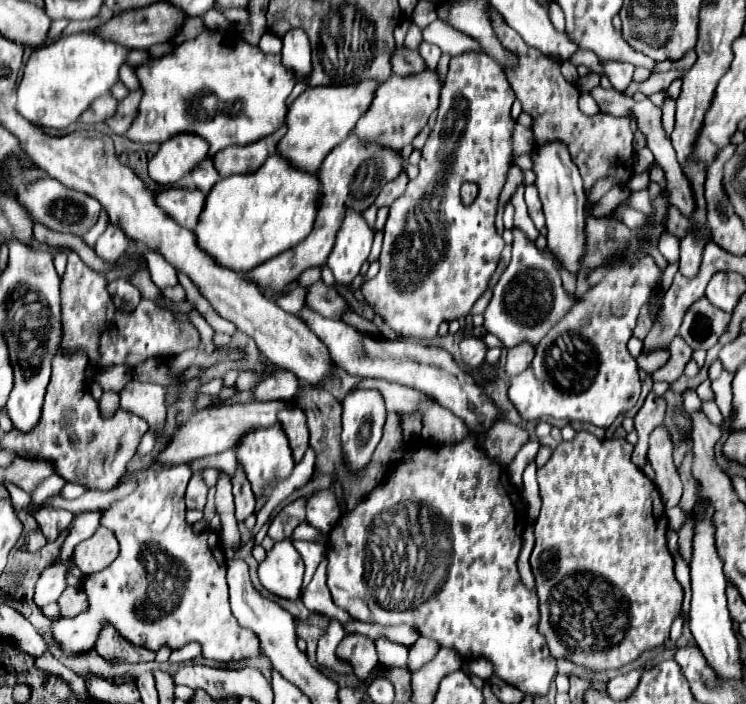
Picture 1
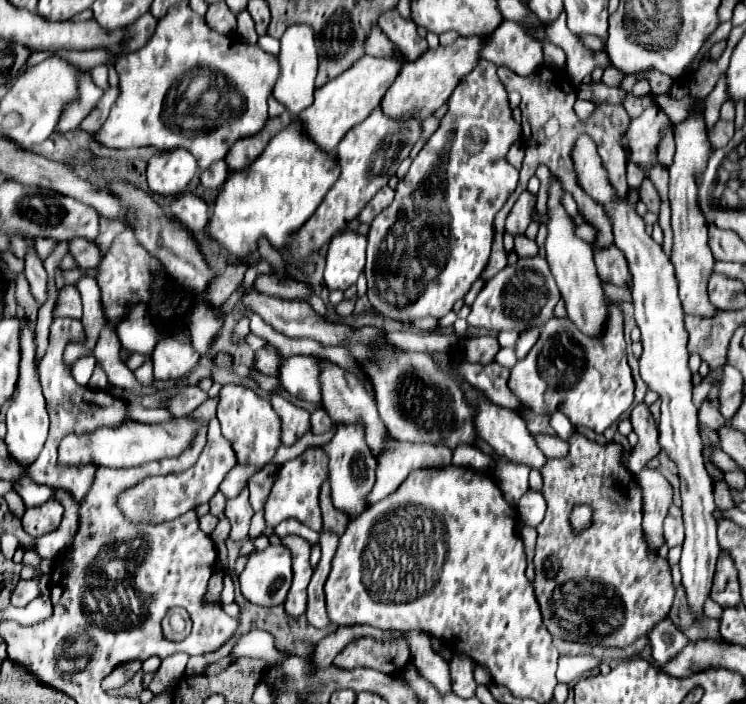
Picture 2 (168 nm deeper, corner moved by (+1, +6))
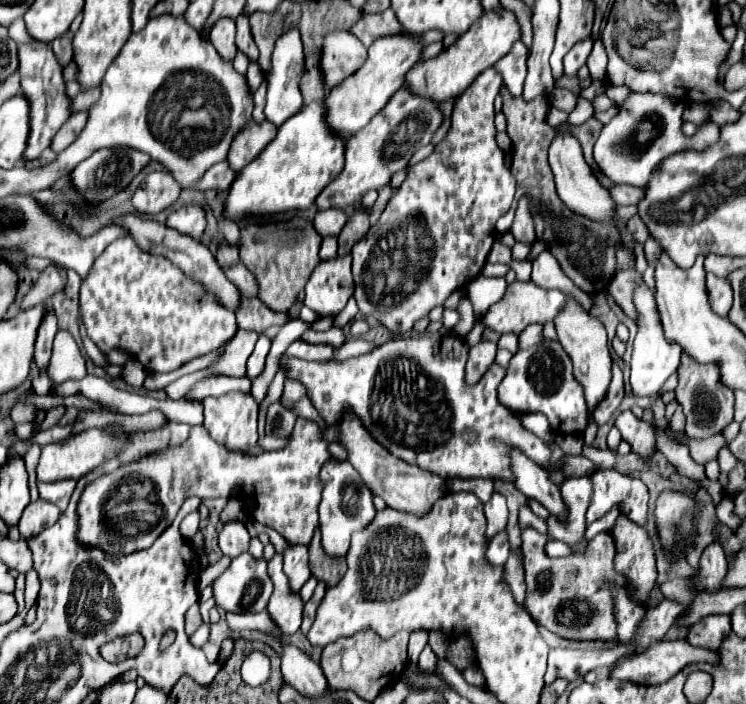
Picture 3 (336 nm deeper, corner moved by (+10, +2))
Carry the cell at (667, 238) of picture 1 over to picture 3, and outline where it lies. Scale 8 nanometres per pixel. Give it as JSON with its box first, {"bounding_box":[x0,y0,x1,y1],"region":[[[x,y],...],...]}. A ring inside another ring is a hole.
{"bounding_box":[645,237,662,266],"region":[[[649,237],[649,239],[645,241],[645,258],[648,264],[655,266],[661,253],[662,250],[659,249],[659,244]]]}

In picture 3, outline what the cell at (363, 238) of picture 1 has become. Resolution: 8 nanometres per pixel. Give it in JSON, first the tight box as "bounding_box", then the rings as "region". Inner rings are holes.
{"bounding_box":[305,257,353,315],"region":[[[333,257],[321,261],[307,287],[305,287],[305,305],[323,315],[337,315],[347,299],[353,295],[353,275],[351,275],[351,257]]]}

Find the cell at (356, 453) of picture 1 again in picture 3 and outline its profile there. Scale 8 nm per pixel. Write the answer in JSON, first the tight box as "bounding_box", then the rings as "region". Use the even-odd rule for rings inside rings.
{"bounding_box":[319,457,375,555],"region":[[[331,457],[323,467],[321,467],[321,483],[323,483],[323,497],[319,503],[319,527],[321,527],[321,541],[323,549],[329,555],[347,555],[351,535],[361,531],[363,527],[369,525],[375,517],[375,507],[373,507],[373,493],[371,489],[363,483],[361,475],[353,469],[349,461],[337,461]]]}

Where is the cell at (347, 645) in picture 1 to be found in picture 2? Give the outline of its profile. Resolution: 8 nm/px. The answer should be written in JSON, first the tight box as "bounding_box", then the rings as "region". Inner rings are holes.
{"bounding_box":[334,637,410,675],"region":[[[358,637],[348,643],[334,659],[338,669],[356,669],[368,667],[382,671],[386,675],[398,675],[410,663],[410,645],[406,637],[378,641],[372,637]]]}

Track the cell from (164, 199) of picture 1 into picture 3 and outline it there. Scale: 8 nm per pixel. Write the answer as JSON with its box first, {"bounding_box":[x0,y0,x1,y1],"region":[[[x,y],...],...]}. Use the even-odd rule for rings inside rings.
{"bounding_box":[167,205,205,239],"region":[[[197,205],[189,207],[189,209],[179,209],[169,215],[167,225],[193,237],[193,239],[199,239],[205,229],[205,211]]]}

